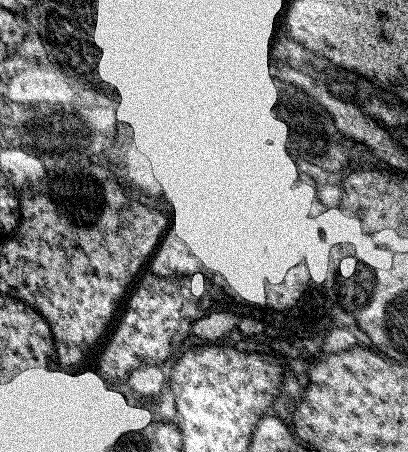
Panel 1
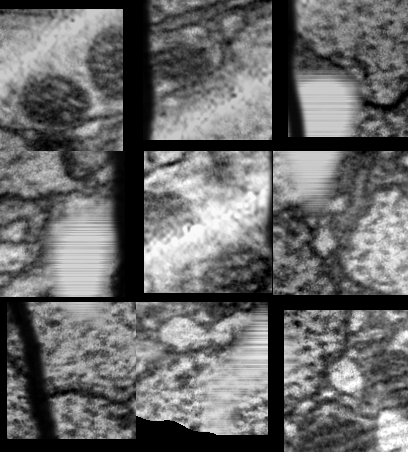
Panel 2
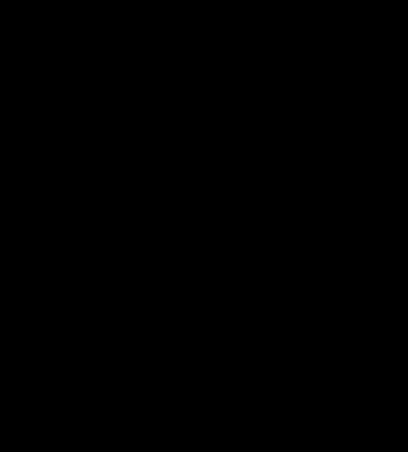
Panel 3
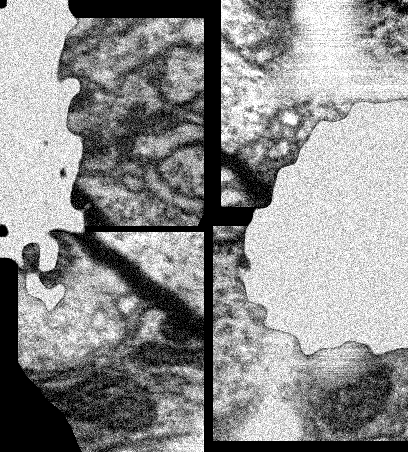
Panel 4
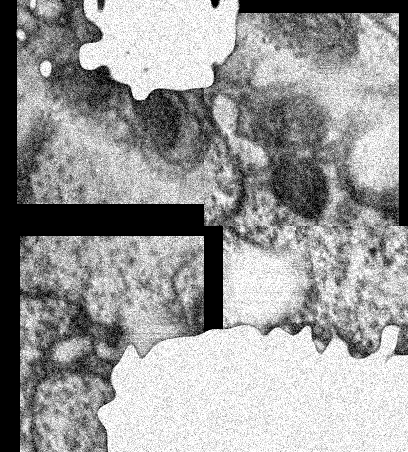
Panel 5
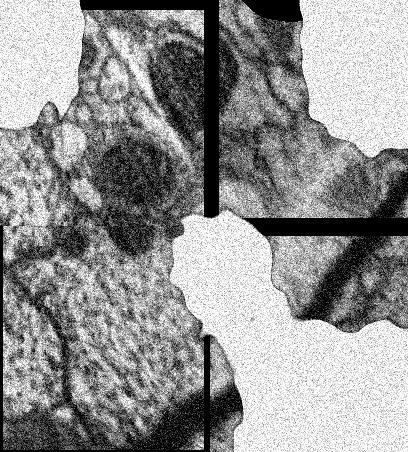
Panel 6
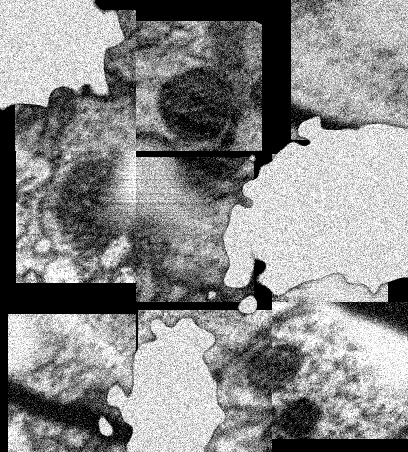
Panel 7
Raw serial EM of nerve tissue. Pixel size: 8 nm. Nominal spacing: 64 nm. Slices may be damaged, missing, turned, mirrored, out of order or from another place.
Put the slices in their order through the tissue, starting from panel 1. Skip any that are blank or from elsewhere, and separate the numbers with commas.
1, 5, 2, 6, 7, 4

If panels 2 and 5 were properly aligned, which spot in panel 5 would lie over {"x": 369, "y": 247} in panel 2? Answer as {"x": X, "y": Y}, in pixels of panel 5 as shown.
{"x": 71, "y": 395}

